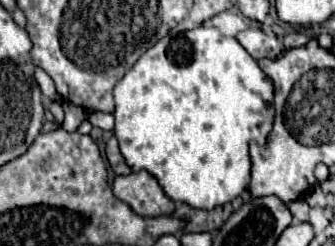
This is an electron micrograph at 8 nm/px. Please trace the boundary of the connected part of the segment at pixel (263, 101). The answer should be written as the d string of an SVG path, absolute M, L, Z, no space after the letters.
M201 25L197 29L191 31L183 31L177 35L167 35L163 37L155 47L147 49L137 63L125 73L125 77L115 85L115 137L119 141L119 149L121 155L125 157L125 163L131 167L131 171L149 171L159 185L163 187L165 195L171 201L181 201L187 203L195 209L213 209L217 205L225 205L229 201L233 201L243 189L247 189L249 185L249 171L251 171L251 161L249 161L249 143L257 141L257 143L265 143L267 135L273 127L273 87L271 83L265 79L263 71L259 69L257 61L241 47L241 43L235 37L225 37L219 33L219 29L211 27L211 25Z

